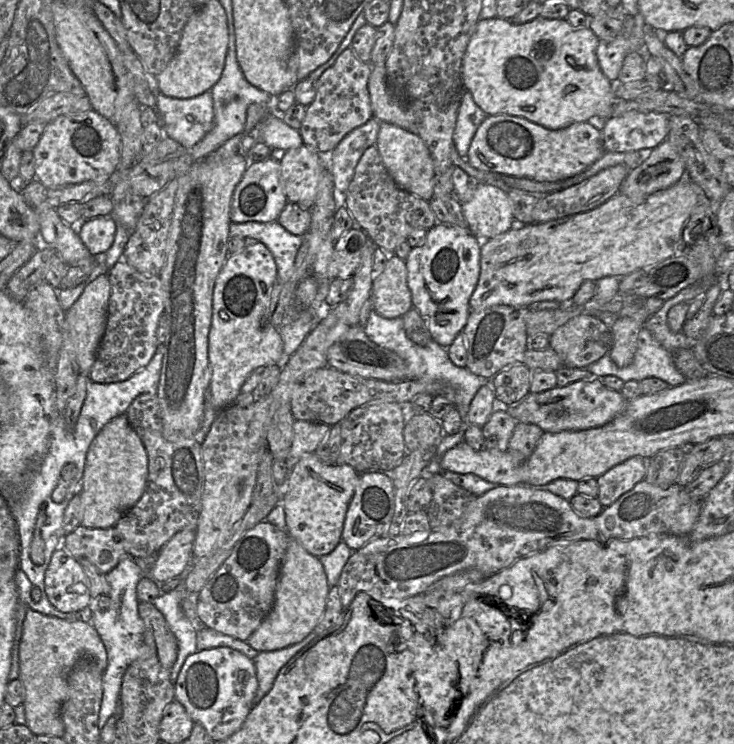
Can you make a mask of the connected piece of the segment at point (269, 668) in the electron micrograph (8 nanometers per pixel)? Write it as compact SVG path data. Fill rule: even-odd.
M313 631L304 640L294 645L280 650L258 653L253 659L258 679L258 689L254 705L263 699L272 689L279 672L288 661L315 638Z

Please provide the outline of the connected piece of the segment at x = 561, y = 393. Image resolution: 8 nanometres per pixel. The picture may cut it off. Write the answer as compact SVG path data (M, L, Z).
M601 378L594 380L582 379L564 387L555 387L541 393L529 392L520 401L505 405L497 398L493 412L506 410L518 422L539 426L544 432L579 431L596 428L612 421L620 414L627 404L620 391L607 388Z

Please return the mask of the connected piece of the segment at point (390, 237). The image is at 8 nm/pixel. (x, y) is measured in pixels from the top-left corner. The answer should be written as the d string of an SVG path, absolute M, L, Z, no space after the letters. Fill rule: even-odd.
M376 145L367 148L360 158L354 177L346 191L345 206L352 215L352 218L356 220L361 229L368 234L376 246L388 253L394 253L397 246L407 240L413 231L431 229L437 223L429 201L403 190L395 183L385 167Z

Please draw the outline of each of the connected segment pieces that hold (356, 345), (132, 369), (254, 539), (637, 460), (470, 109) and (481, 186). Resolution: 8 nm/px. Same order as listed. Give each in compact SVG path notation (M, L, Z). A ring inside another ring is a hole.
M361 325L351 327L328 350L328 367L367 379L386 382L407 380L407 365L395 352L372 342Z
M124 259L107 272L111 294L105 333L96 353L89 377L96 383L116 383L144 368L158 349L157 327L164 311L164 291L159 276L145 275Z
M262 521L258 523L255 527L247 531L240 538L240 540L234 546L230 556L223 562L223 564L218 568L218 570L213 574L213 576L208 580L208 582L203 586L201 591L198 593L197 615L207 628L213 629L217 632L237 638L242 641L248 640L248 638L252 635L252 633L260 626L263 620L267 617L267 615L269 614L269 612L273 607L275 600L276 585L278 582L278 577L280 572L280 566L290 539L291 538L286 530L280 530L275 525L267 521Z
M641 456L629 458L596 478L599 488L597 499L603 507L612 505L645 479L648 459Z
M465 91L462 97L454 130L454 144L460 156L466 158L471 141L484 119L488 116Z
M473 181L471 198L461 204L468 229L482 241L517 226L507 191L494 184Z

